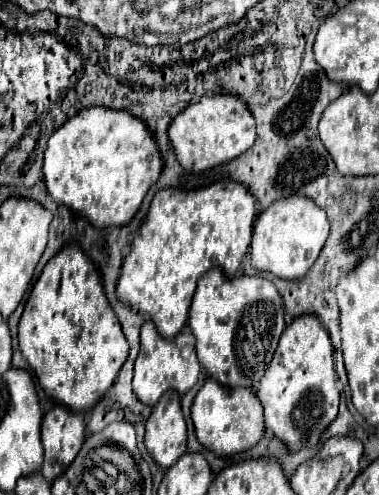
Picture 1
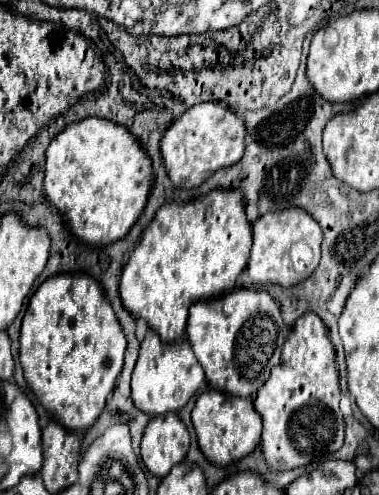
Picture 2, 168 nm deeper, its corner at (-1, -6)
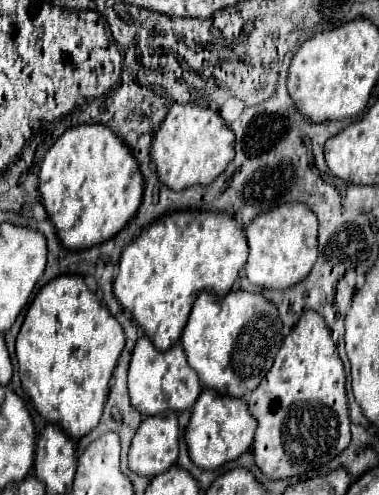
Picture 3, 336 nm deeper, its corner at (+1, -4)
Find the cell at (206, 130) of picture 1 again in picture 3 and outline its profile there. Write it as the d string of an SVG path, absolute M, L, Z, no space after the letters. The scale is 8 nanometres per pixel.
M174 105L154 135L150 155L156 163L158 177L166 187L182 191L196 183L208 185L234 159L234 133L220 113L210 107Z

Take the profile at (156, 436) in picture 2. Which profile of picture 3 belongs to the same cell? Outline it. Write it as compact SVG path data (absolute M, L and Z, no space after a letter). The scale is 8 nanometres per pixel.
M176 413L146 417L130 447L130 469L138 475L156 477L170 465L176 465L178 443L180 431Z

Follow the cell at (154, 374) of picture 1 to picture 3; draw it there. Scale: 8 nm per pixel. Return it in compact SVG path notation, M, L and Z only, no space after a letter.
M140 337L132 351L130 373L128 373L130 403L142 415L158 415L164 411L186 411L198 399L202 387L198 373L188 365L184 347L180 343L172 345L168 351L158 351L148 337Z

